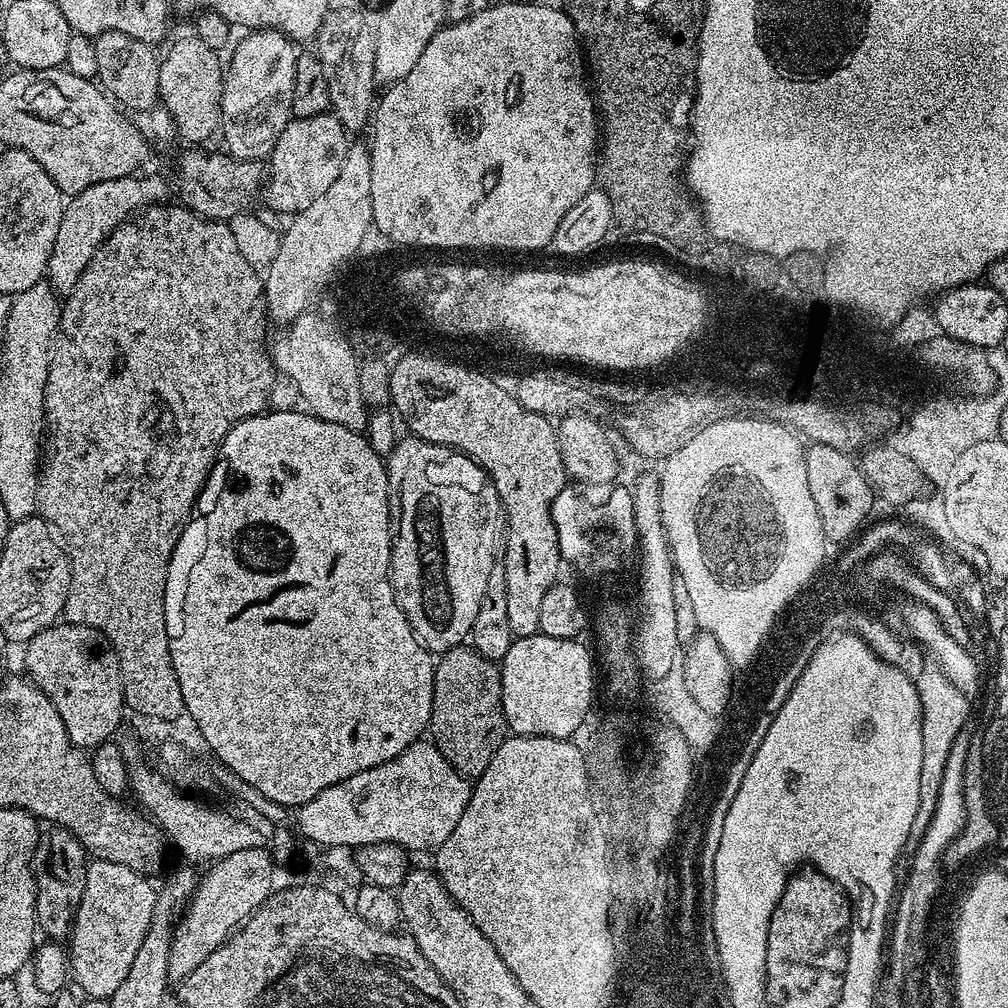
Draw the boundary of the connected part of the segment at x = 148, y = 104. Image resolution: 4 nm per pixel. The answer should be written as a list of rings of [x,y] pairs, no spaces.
[[[110,30],[95,37],[96,53],[98,54],[98,84],[116,102],[125,109],[132,108],[133,113],[148,111],[154,107],[160,98],[160,62],[161,57],[156,56],[157,49],[151,44],[142,42],[138,38],[130,38],[130,34],[122,34],[118,30]]]

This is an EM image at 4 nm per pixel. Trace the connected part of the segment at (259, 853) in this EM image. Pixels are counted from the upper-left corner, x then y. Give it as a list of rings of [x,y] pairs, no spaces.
[[[260,844],[213,861],[204,871],[174,926],[167,972],[169,979],[176,982],[188,977],[214,950],[220,948],[274,890],[272,882],[276,865],[269,849]]]

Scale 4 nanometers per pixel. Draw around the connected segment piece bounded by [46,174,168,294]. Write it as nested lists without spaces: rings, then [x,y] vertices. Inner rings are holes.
[[[133,174],[98,182],[73,195],[65,203],[54,250],[48,259],[46,278],[53,289],[60,294],[71,292],[110,233],[145,208],[163,203],[167,194],[168,184],[162,177],[154,174],[140,177],[140,174]]]

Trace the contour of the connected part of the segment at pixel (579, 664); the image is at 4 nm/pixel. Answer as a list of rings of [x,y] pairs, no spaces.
[[[543,634],[535,636],[522,636],[513,639],[510,650],[506,650],[503,660],[499,661],[500,681],[502,682],[502,706],[506,714],[506,722],[509,729],[518,736],[545,736],[546,738],[562,738],[567,740],[575,737],[575,732],[584,724],[584,719],[588,716],[588,711],[592,708],[592,662],[594,666],[594,656],[584,644],[580,644],[579,639],[563,640],[562,638],[550,638]]]

